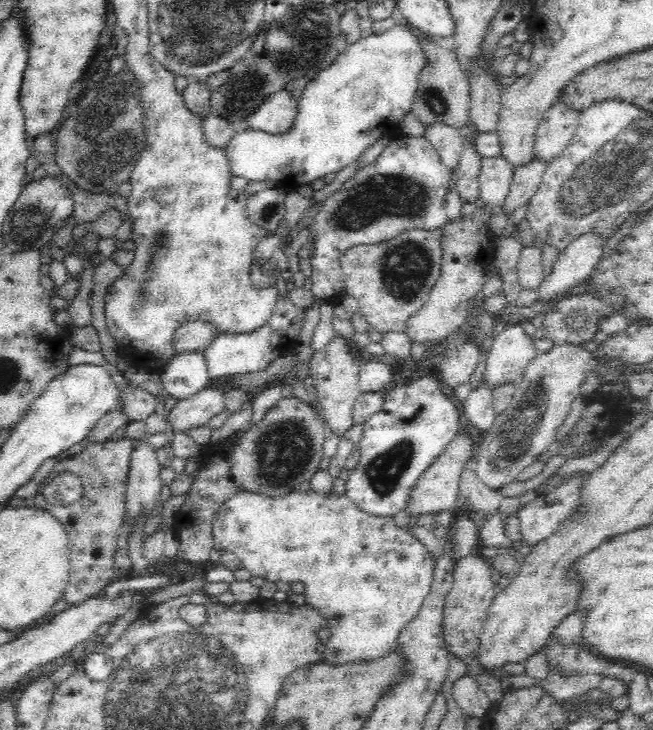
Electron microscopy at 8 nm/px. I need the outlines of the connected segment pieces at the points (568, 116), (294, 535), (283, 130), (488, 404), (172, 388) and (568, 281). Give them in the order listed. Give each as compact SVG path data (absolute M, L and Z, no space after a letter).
M558 102L554 103L536 128L532 160L548 164L560 156L576 132L578 118L576 111L570 111Z
M312 490L304 493L294 492L283 499L269 499L262 495L250 492L243 492L228 497L224 504L220 504L211 520L212 538L215 542L215 549L229 551L242 561L244 569L249 570L253 576L260 576L264 580L279 581L293 583L296 581L305 584L305 603L312 610L316 611L316 615L320 615L320 621L324 621L324 627L328 628L330 637L324 650L322 650L321 662L326 667L344 667L347 664L354 663L372 663L387 657L395 650L395 642L398 640L402 629L413 619L416 618L417 612L424 600L424 597L430 592L430 584L432 584L432 555L427 548L421 544L418 539L411 535L409 529L401 529L396 526L391 516L372 516L363 509L358 508L346 494L331 493L327 497L317 495Z
M284 89L271 94L248 118L251 128L271 135L285 135L294 126L299 98Z
M480 385L469 395L463 412L462 423L474 426L485 435L492 428L497 417L493 410L493 390Z
M202 355L174 356L161 368L159 375L164 390L176 403L192 398L210 384Z
M594 235L574 239L568 248L560 253L552 272L542 278L540 285L534 290L536 298L533 304L550 303L557 296L590 277L600 261L605 243L596 239Z

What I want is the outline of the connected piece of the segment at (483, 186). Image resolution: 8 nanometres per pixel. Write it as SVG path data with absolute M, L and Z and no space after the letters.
M498 157L481 158L479 170L479 198L488 206L502 206L512 182L512 167Z

